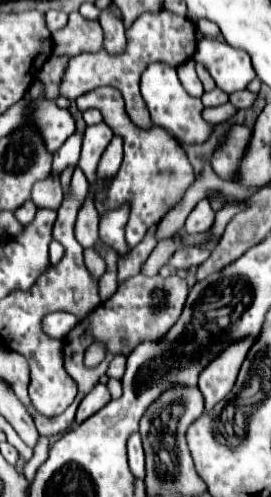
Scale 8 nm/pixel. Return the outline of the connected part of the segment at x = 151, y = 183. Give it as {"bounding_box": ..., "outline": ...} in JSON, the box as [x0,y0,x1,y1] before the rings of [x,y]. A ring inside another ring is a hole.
{"bounding_box":[75,88,195,248],"outline":[[[97,88],[89,94],[83,94],[75,100],[79,110],[97,108],[103,114],[105,124],[113,130],[115,136],[123,140],[123,162],[115,176],[111,176],[103,190],[95,196],[95,208],[99,216],[121,208],[125,202],[129,204],[129,222],[125,226],[125,242],[129,248],[135,248],[151,226],[161,222],[161,218],[181,202],[187,188],[195,182],[193,166],[187,160],[185,150],[181,144],[163,128],[151,126],[151,128],[139,128],[131,122],[131,118],[125,112],[123,98],[113,88]]]}

